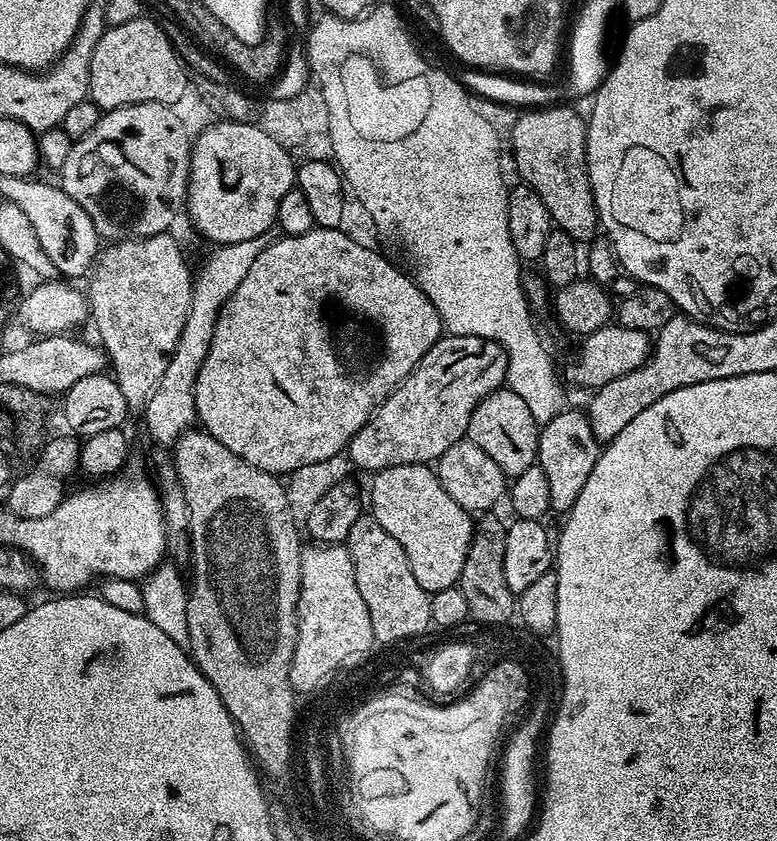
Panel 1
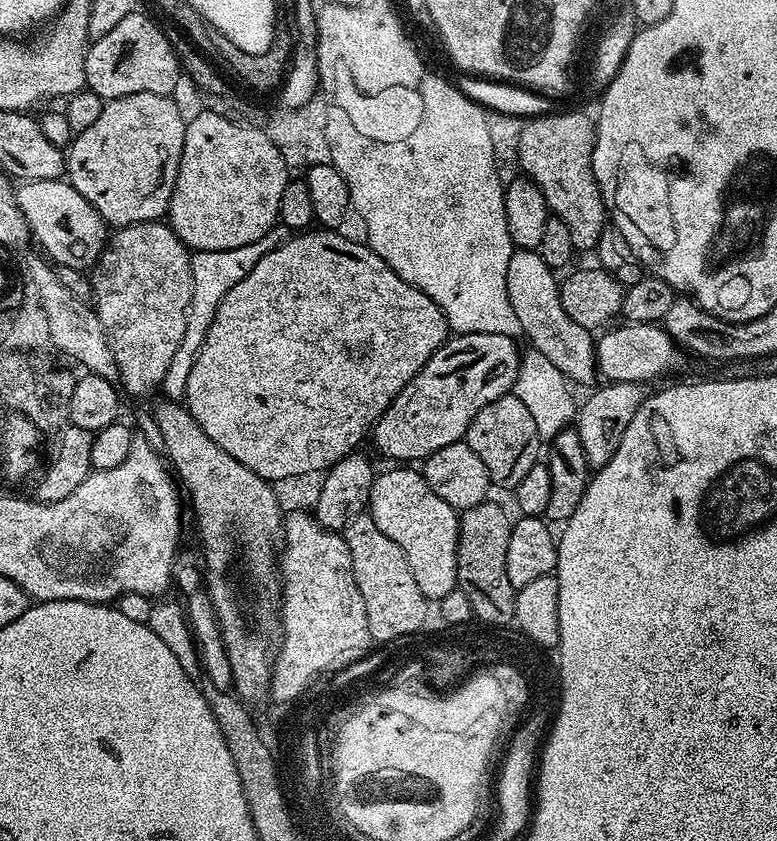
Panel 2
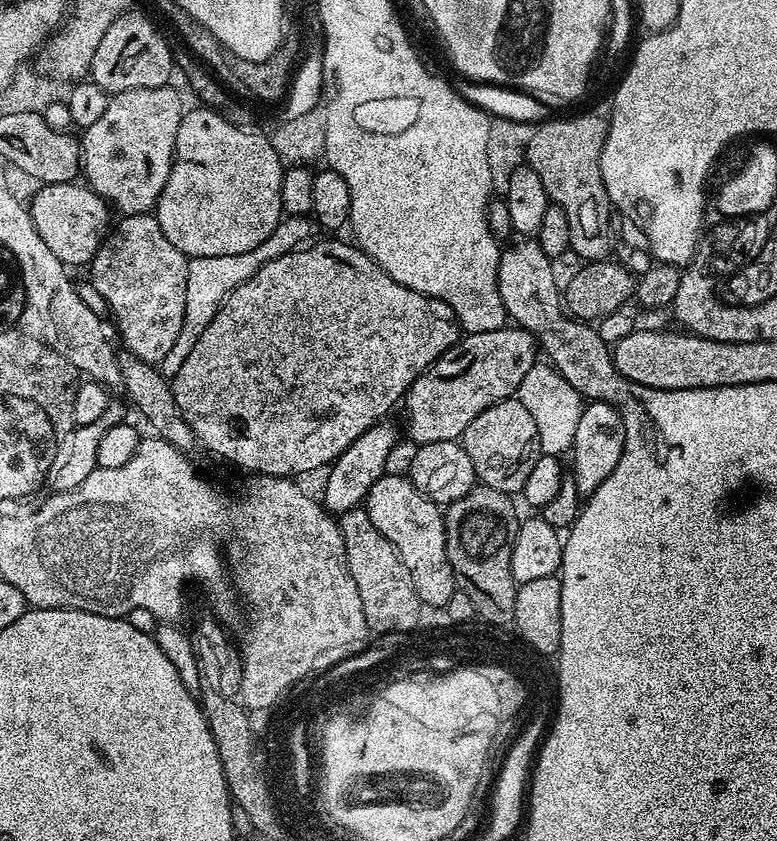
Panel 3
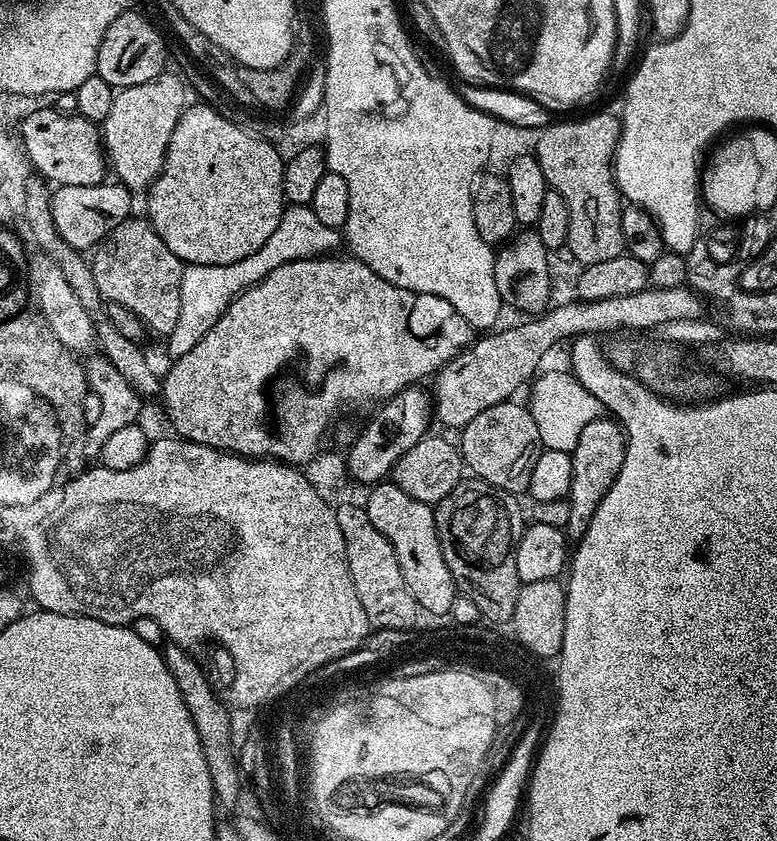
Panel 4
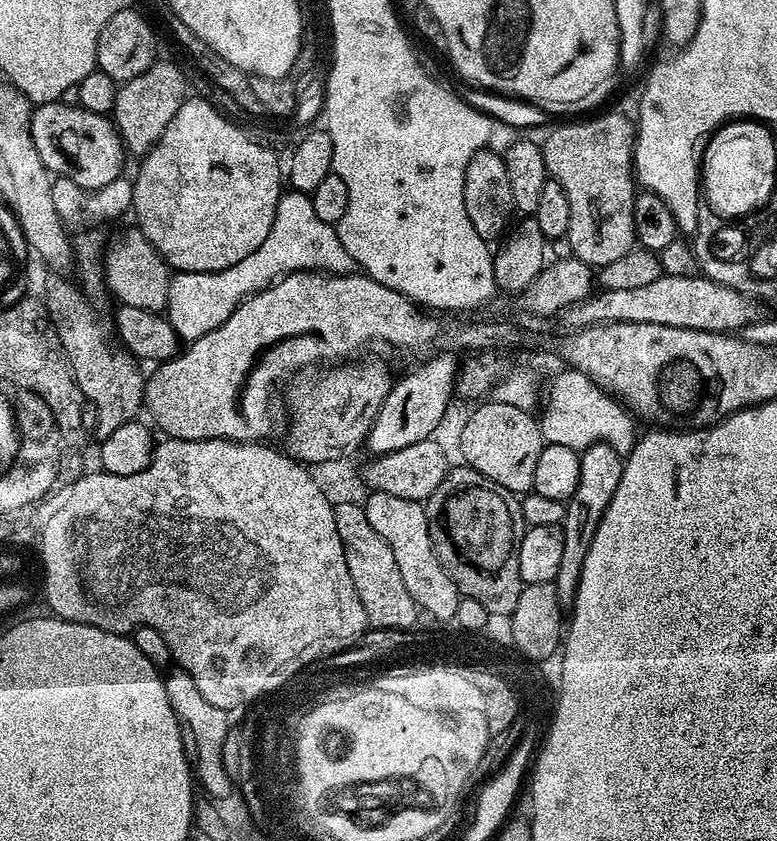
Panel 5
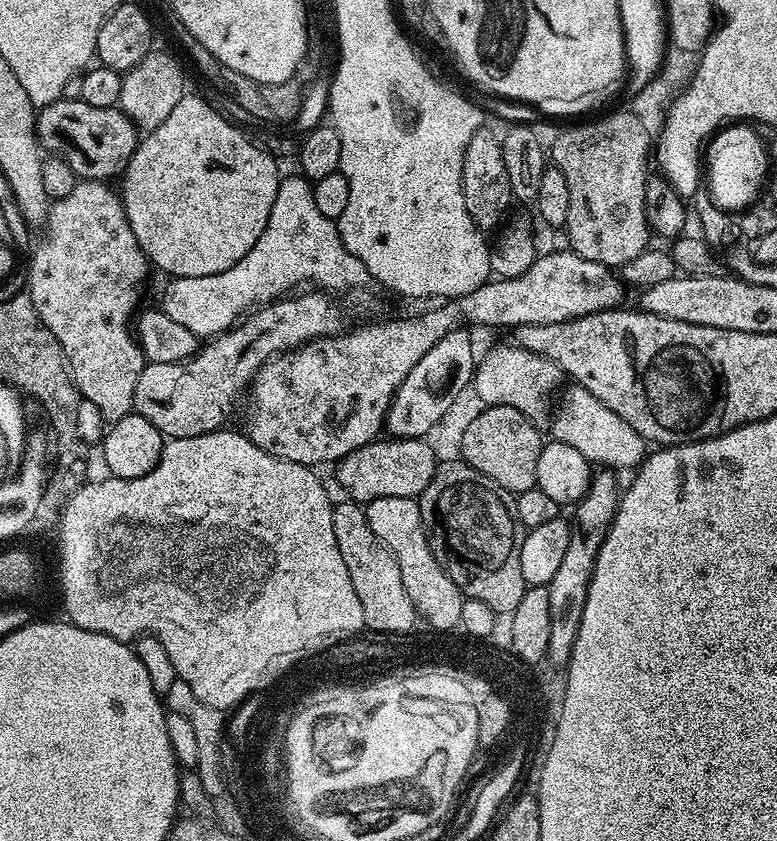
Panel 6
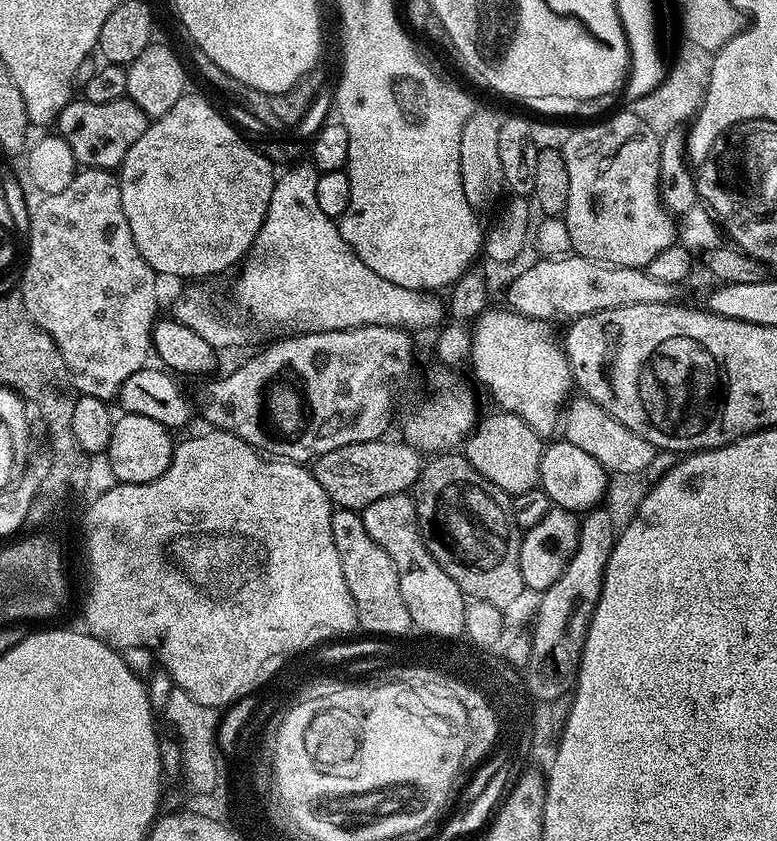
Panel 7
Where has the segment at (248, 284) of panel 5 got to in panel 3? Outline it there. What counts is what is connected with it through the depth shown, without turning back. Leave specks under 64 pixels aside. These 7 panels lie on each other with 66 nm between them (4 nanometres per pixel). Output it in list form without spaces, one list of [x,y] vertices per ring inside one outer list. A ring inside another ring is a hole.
[[[285,215],[274,234],[266,238],[266,242],[261,242],[259,246],[254,246],[254,250],[246,250],[246,254],[230,254],[229,256],[219,256],[218,258],[191,258],[188,262],[189,274],[186,279],[186,306],[185,317],[182,321],[181,333],[178,334],[177,341],[173,349],[166,354],[163,361],[158,364],[164,376],[171,378],[182,362],[186,362],[186,354],[194,350],[194,342],[202,338],[202,330],[214,318],[214,314],[219,310],[220,304],[230,293],[240,284],[245,284],[249,278],[258,271],[266,262],[278,258],[287,252],[294,252],[309,239],[314,224],[308,216]]]

